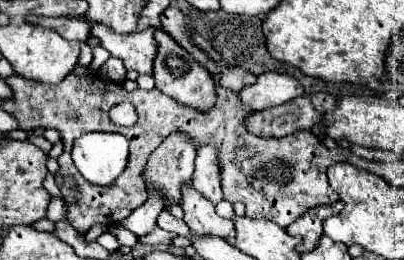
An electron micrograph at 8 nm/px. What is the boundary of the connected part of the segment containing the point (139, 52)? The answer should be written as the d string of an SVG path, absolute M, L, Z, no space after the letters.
M92 24L92 36L100 40L100 44L124 62L126 70L136 70L138 74L152 74L152 60L156 58L156 38L154 30L132 32L132 34L116 34L104 24Z

